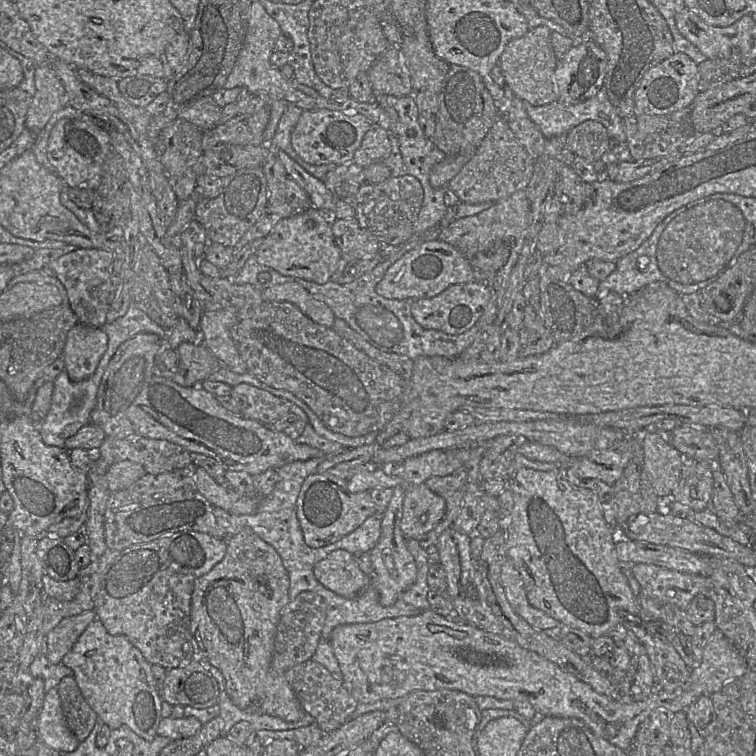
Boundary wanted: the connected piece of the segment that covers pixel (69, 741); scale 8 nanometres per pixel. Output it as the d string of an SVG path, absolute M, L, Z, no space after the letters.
M56 687L44 694L42 707L37 715L38 740L57 752L74 751L79 741L66 725Z

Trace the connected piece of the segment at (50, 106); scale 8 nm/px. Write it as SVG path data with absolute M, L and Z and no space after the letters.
M37 65L34 81L36 90L27 111L25 128L38 134L51 116L68 104L67 93L49 65Z

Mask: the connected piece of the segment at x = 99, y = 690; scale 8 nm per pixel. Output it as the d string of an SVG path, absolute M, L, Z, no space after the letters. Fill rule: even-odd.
M95 619L87 625L61 663L72 670L83 698L111 730L127 726L147 741L158 735L162 698L155 685L151 664L125 636L109 634Z

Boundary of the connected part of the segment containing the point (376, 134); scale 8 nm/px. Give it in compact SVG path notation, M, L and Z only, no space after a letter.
M372 124L355 152L353 162L361 167L366 167L385 160L390 153L389 132L377 124Z

